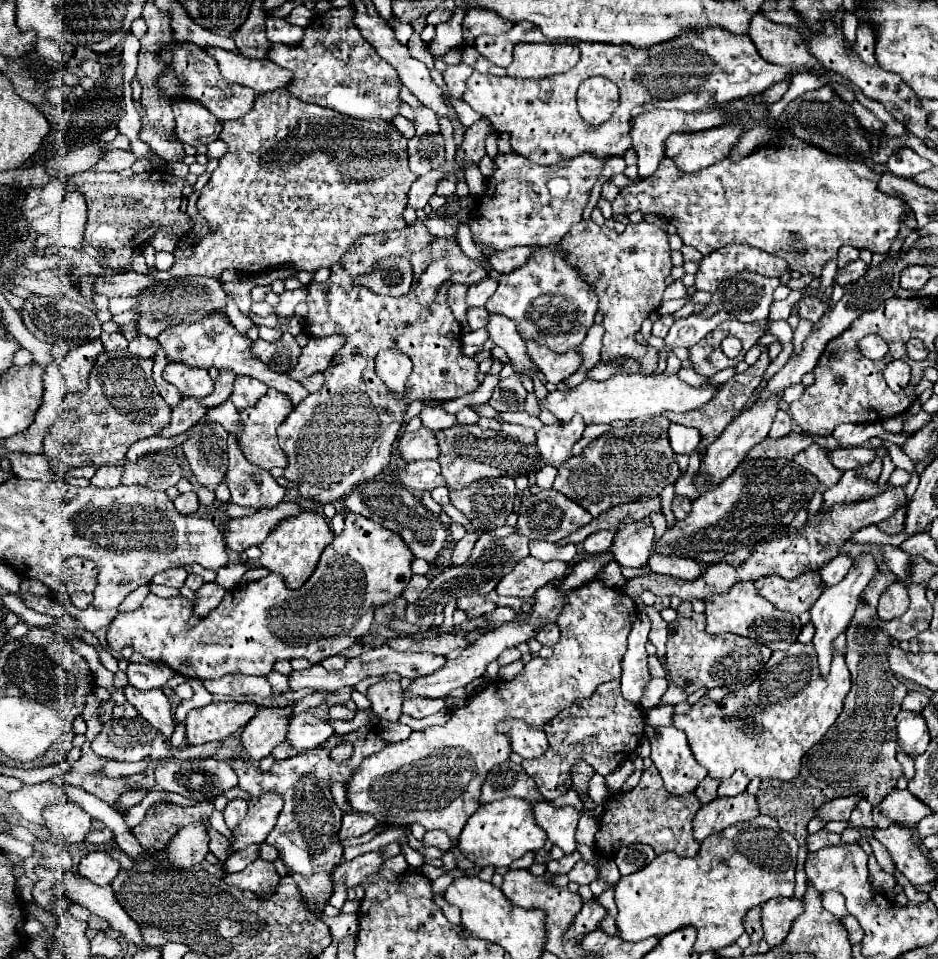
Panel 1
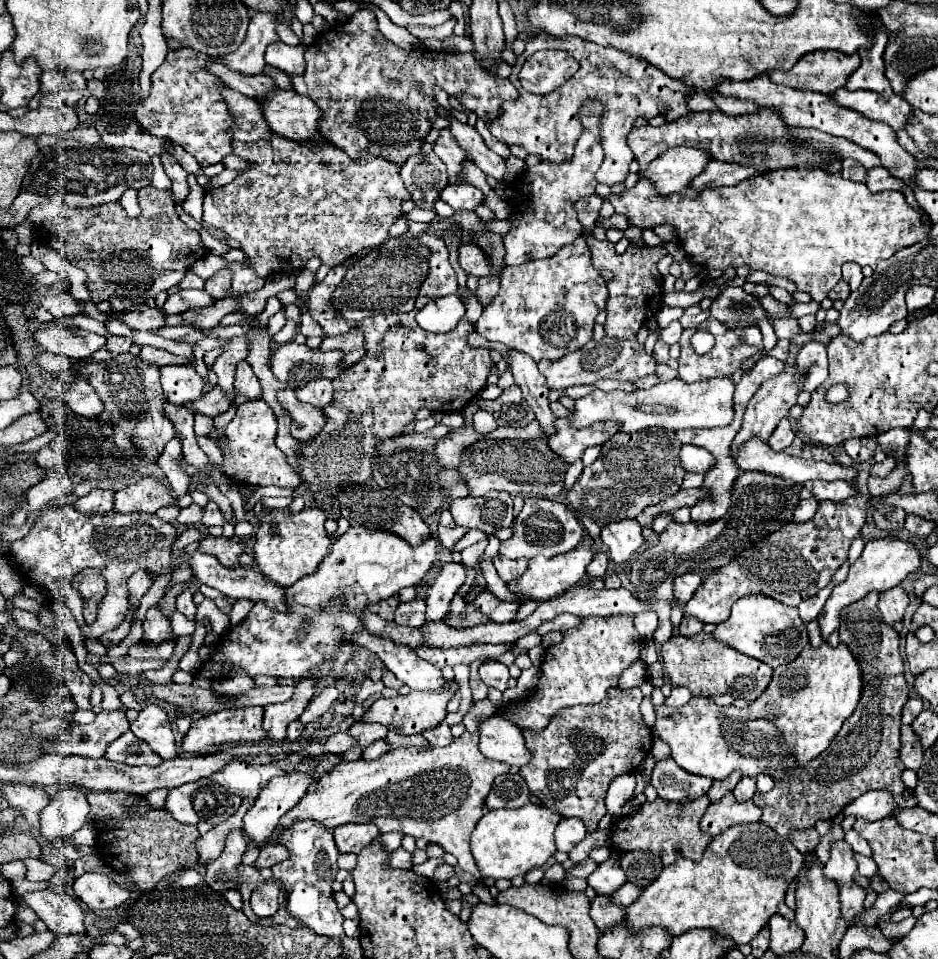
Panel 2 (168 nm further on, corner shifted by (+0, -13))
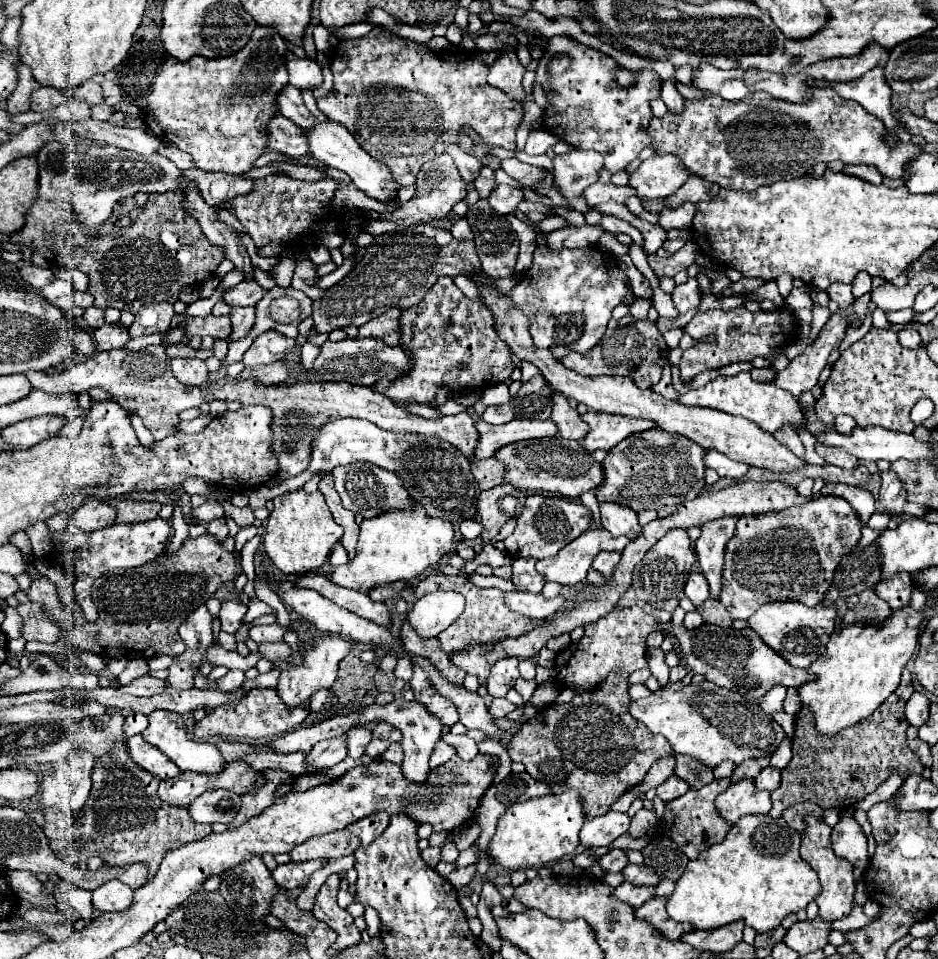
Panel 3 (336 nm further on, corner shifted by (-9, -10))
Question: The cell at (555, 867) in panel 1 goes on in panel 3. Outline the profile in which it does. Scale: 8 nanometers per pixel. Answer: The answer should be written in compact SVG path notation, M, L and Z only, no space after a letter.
M611 849L607 855L603 855L599 859L599 865L603 871L609 871L609 873L617 873L621 871L623 865L627 865L627 857L621 849Z

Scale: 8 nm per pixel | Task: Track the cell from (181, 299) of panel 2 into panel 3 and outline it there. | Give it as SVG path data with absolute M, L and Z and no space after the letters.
M241 281L239 285L235 285L235 287L229 287L229 289L225 289L223 291L223 301L227 303L227 305L231 305L231 307L235 307L235 305L255 305L261 297L265 295L265 289L261 289L257 283L247 283L247 281Z

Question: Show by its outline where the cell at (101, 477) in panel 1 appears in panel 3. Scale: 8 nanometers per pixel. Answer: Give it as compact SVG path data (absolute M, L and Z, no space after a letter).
M87 497L85 503L77 509L71 523L77 525L83 531L95 531L99 527L107 527L115 521L117 509L105 501L99 501L97 497Z

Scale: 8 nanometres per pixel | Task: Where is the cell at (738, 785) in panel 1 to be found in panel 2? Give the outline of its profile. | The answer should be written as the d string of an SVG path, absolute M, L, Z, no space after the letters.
M744 776L744 778L738 782L738 786L734 788L734 796L736 796L738 802L750 800L750 798L754 796L754 792L756 792L756 778L746 778L746 776Z

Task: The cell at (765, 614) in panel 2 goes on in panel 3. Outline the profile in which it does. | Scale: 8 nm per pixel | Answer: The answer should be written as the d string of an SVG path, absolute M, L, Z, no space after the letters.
M765 603L747 619L747 623L755 633L759 633L763 643L787 659L791 667L807 669L817 655L823 653L823 647L827 645L827 639L835 627L835 615L835 605L823 607L819 603L815 607L803 607L801 603Z

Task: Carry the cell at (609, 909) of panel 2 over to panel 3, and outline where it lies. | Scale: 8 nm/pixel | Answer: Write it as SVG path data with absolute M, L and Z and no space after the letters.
M621 883L619 887L613 889L611 897L613 897L615 901L623 901L623 903L631 905L633 909L637 909L637 907L641 907L647 899L653 897L653 887L635 887L635 885L631 885L631 883Z

